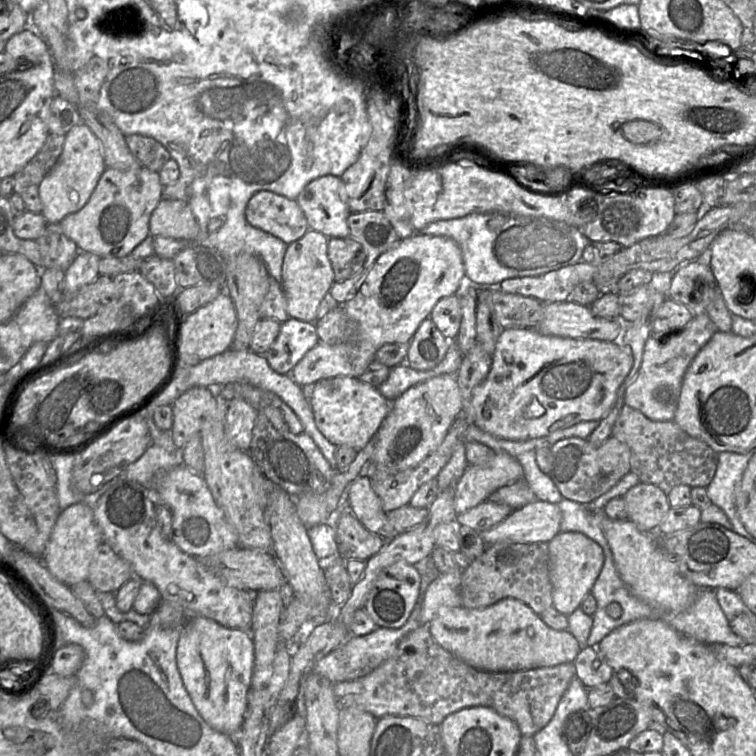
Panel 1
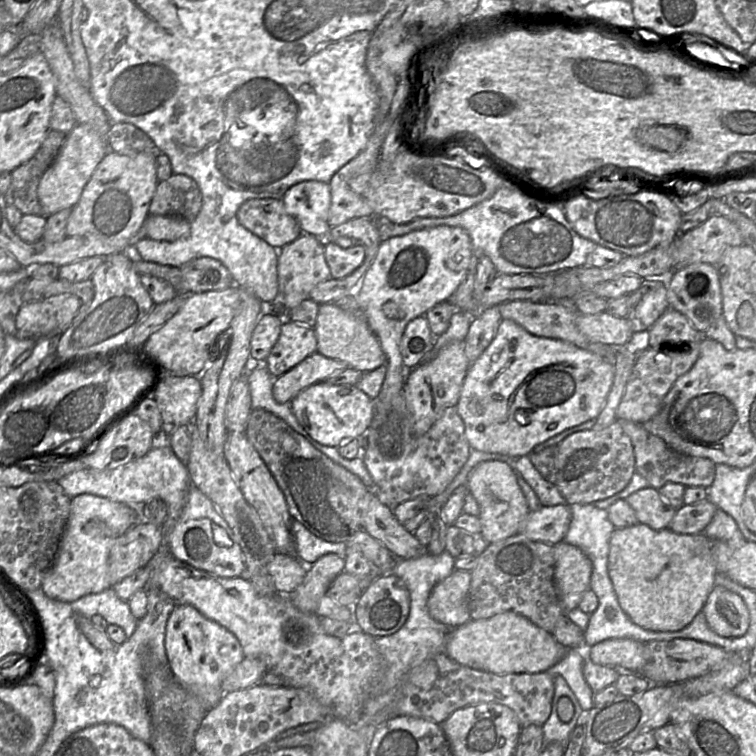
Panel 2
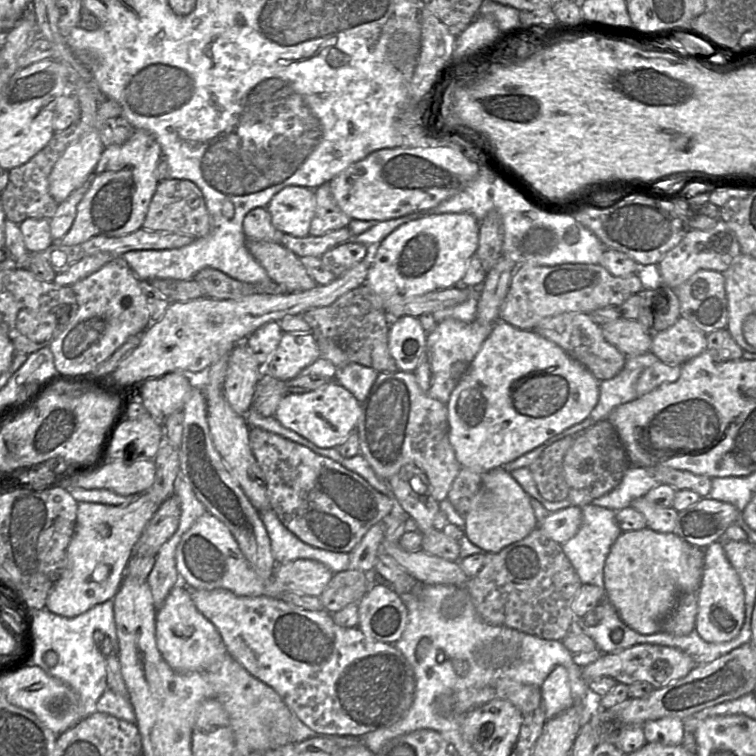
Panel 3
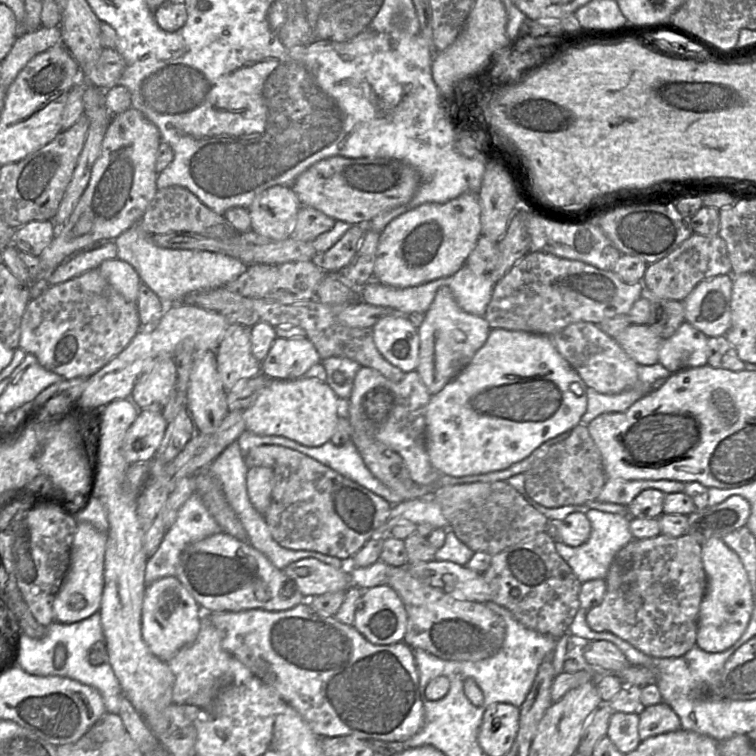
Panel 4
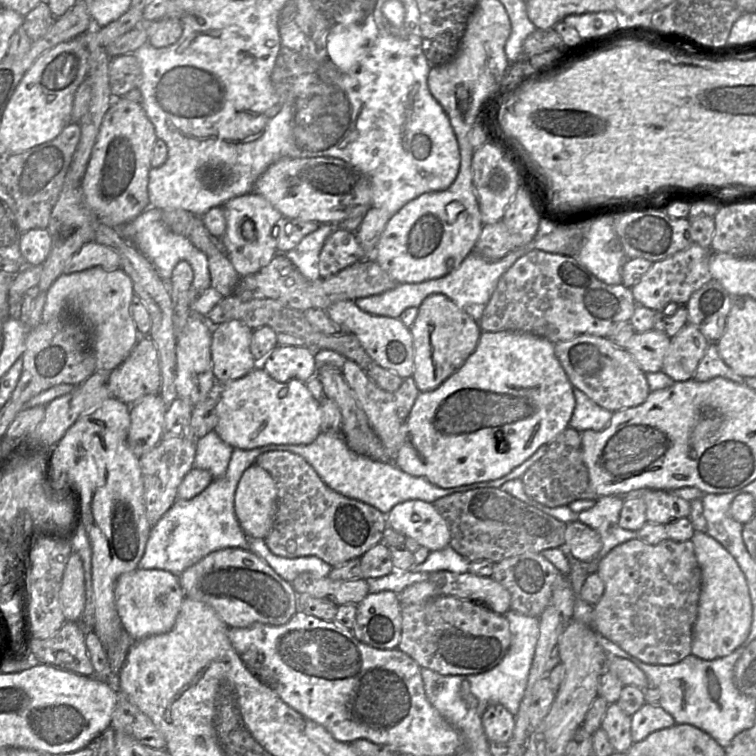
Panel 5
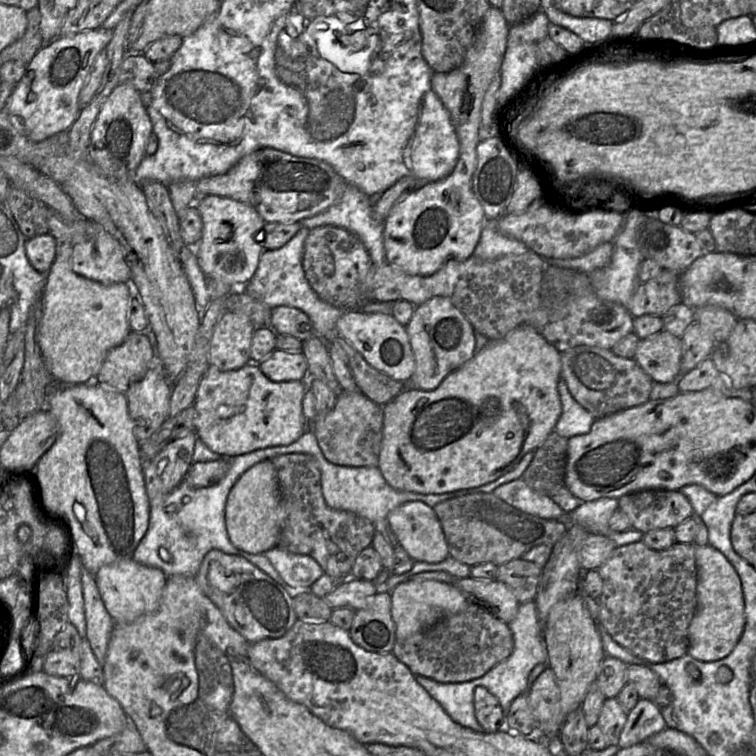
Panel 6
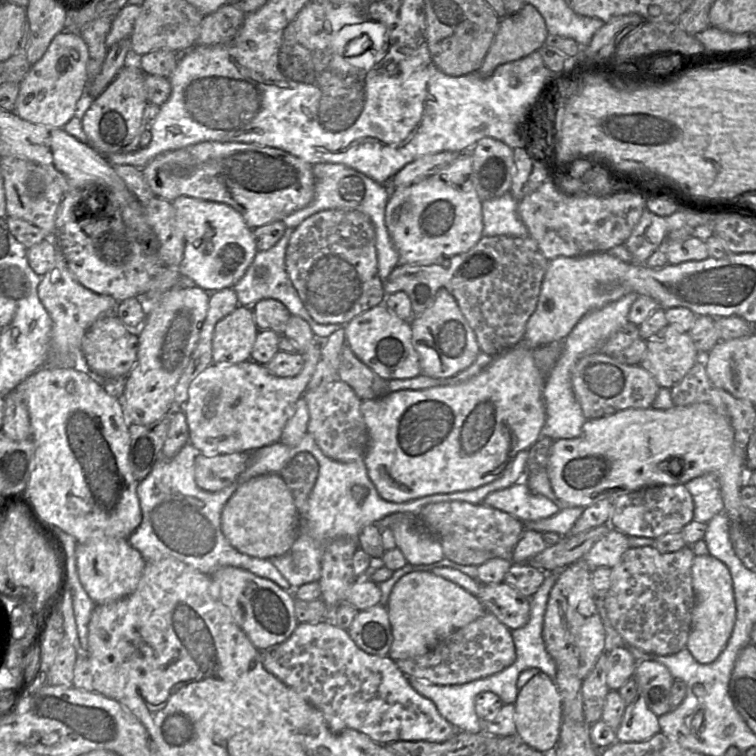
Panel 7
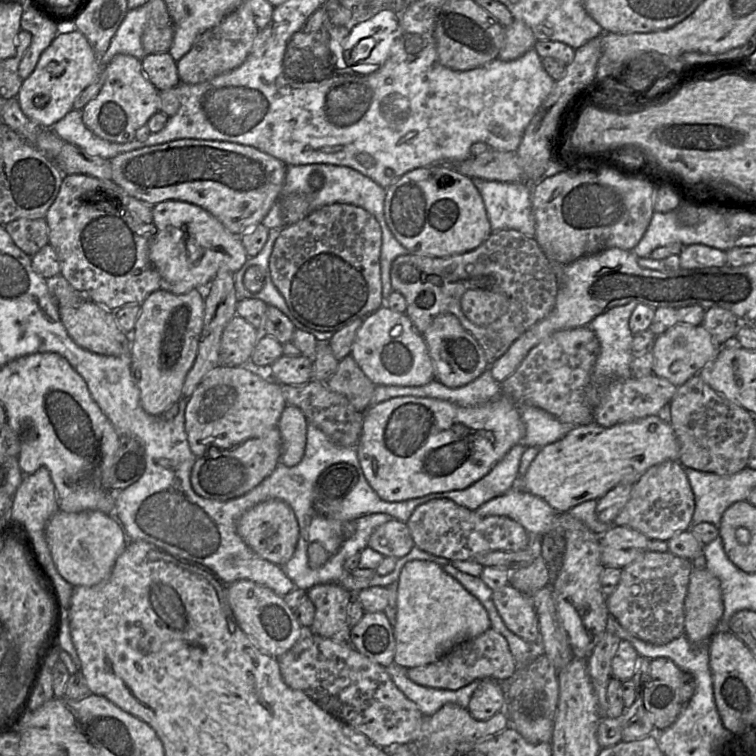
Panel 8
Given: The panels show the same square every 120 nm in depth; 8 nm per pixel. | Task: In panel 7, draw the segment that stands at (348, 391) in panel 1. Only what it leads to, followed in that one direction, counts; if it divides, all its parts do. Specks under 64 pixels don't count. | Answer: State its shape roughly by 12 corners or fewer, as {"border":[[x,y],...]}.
{"border":[[322,359],[292,378],[212,363],[182,407],[197,454],[279,442]]}

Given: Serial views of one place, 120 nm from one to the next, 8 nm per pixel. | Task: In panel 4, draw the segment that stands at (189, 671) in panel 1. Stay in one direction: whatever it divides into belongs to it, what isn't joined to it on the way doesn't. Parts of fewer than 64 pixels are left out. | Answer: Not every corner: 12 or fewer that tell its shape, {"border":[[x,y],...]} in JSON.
{"border":[[176,576],[145,588],[142,638],[168,662],[196,639],[201,607]]}

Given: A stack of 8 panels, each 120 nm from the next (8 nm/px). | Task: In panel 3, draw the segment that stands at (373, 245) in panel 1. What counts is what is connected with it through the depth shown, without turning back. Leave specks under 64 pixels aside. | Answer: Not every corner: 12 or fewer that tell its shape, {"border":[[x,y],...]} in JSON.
{"border":[[348,227],[321,236],[284,234],[298,257],[319,256],[354,237]]}

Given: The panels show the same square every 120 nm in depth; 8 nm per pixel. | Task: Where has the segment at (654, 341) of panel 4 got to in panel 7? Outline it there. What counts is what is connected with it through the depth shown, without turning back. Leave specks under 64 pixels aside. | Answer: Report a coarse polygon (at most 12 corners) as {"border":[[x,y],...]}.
{"border":[[668,325],[640,365],[671,390],[704,356]]}

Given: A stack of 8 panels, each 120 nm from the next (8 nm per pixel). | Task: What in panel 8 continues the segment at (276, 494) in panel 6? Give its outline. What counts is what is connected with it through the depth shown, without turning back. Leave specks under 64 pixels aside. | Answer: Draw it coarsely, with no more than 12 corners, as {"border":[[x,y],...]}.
{"border":[[287,503],[247,510],[237,533],[257,555],[282,567],[299,524]]}

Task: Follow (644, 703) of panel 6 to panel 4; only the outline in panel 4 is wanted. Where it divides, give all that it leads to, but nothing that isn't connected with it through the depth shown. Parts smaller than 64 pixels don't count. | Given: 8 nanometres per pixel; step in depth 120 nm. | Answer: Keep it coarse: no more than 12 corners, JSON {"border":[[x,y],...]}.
{"border":[[665,703],[639,710],[642,741],[681,729]]}

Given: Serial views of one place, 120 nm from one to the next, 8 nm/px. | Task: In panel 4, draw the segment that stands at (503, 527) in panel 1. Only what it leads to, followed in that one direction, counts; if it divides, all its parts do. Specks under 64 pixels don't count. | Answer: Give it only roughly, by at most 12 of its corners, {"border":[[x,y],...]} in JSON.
{"border":[[583,510],[550,520],[547,532],[577,547],[591,534]]}

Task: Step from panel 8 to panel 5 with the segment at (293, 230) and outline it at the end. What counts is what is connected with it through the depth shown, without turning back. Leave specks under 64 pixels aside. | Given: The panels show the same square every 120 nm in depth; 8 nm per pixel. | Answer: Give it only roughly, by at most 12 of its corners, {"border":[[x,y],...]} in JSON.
{"border":[[337,228],[319,254],[328,278],[367,259],[355,232]]}

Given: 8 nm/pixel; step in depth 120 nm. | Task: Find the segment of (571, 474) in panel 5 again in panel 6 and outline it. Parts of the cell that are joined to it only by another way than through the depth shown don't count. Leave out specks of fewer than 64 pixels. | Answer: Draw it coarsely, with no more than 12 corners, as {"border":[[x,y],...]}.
{"border":[[552,432],[521,479],[549,495],[563,486],[568,439]]}

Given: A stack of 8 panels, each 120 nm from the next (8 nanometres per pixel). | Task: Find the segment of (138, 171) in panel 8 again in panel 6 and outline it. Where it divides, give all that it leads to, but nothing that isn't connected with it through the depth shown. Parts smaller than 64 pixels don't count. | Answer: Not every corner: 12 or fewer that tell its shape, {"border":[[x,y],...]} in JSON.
{"border":[[273,148],[167,188],[179,221],[216,195],[290,224],[337,203],[324,161]]}

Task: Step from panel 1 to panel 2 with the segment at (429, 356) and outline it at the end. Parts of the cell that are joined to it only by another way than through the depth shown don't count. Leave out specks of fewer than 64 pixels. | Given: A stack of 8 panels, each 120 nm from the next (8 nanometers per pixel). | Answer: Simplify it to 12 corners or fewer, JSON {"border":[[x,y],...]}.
{"border":[[424,316],[406,325],[400,342],[404,367],[427,360],[435,336]]}

